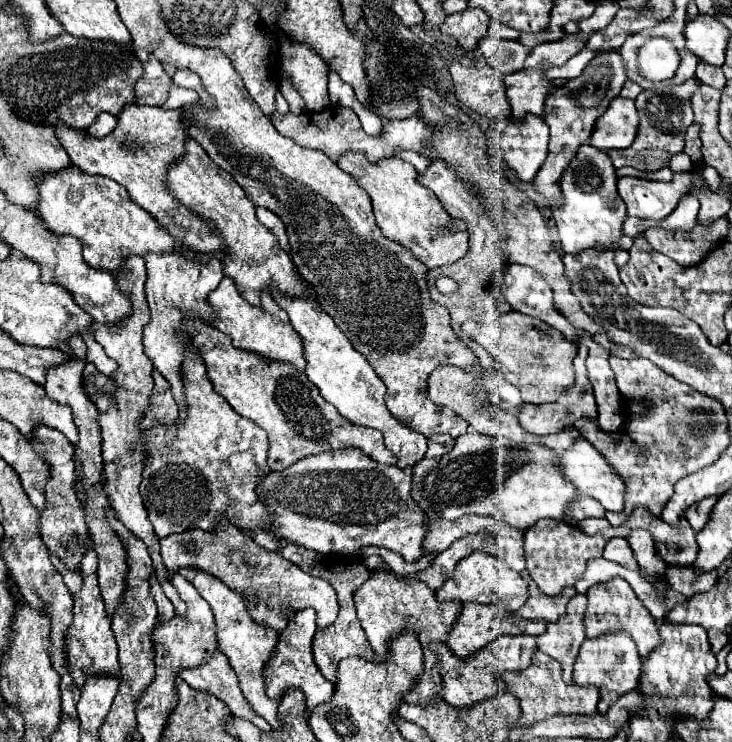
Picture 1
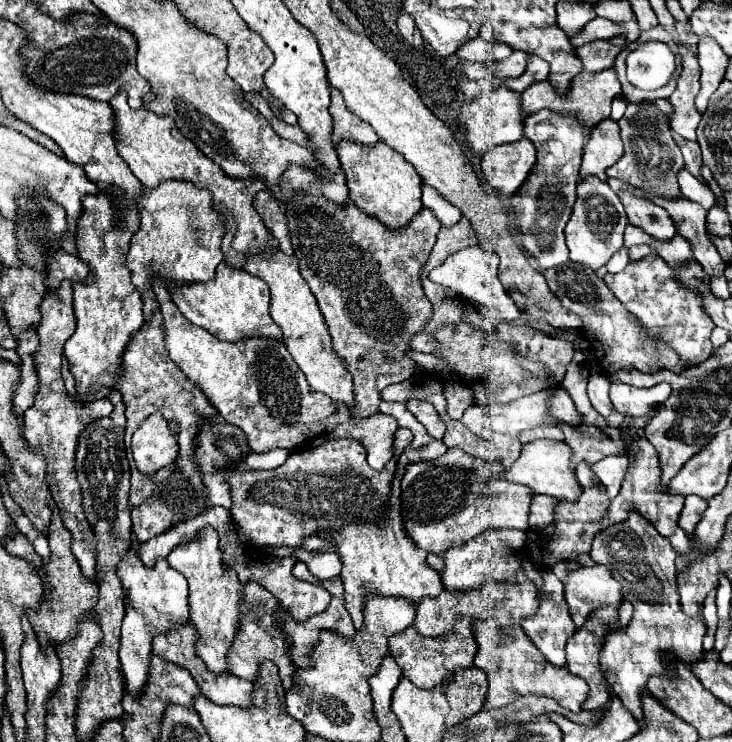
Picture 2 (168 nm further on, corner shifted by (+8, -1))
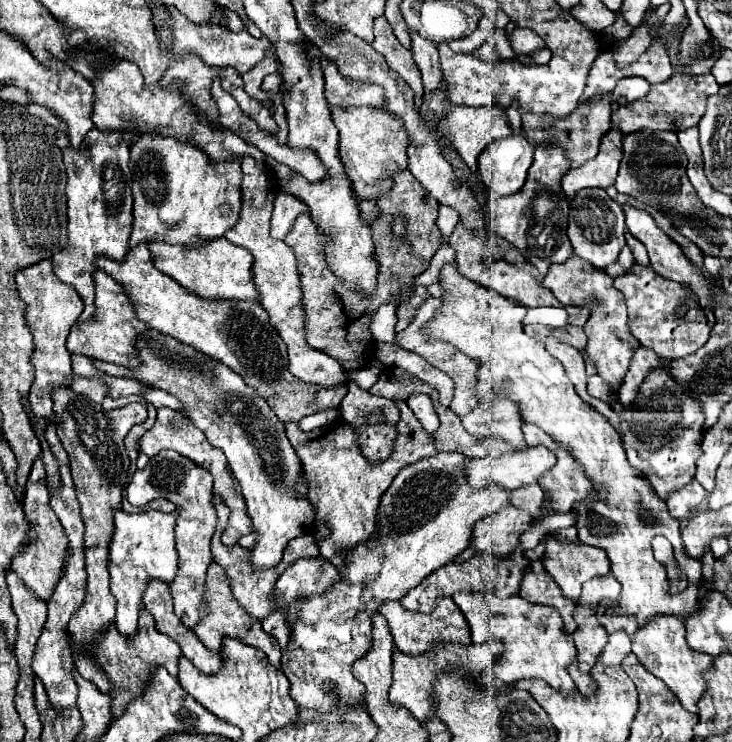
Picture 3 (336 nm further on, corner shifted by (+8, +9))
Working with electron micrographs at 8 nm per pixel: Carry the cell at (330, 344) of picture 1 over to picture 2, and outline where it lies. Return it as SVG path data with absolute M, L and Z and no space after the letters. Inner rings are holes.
M263 251L259 255L247 255L245 267L247 273L263 279L271 289L271 307L269 313L273 321L281 327L283 341L287 345L287 351L293 355L299 369L305 373L307 383L313 391L321 391L329 395L333 401L345 403L347 407L353 403L353 383L351 375L347 375L343 363L339 363L339 357L331 351L331 337L327 331L327 325L323 323L323 315L315 303L315 297L299 273L299 259L287 257L281 251Z

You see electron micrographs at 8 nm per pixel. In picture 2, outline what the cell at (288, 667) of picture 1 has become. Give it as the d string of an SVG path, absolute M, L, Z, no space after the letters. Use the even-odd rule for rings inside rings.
M247 581L241 591L241 601L239 601L239 627L235 633L235 641L231 645L231 651L227 651L227 667L233 675L239 675L247 681L255 681L257 677L257 665L261 661L273 661L279 669L279 677L283 681L283 687L291 687L291 671L293 663L289 661L287 649L285 649L285 639L283 639L283 629L279 627L277 619L277 599L263 589L255 581Z

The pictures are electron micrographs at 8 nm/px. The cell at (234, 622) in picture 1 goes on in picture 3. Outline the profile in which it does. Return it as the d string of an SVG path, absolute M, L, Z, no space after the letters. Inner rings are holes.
M161 451L155 455L149 465L141 471L135 471L129 487L127 487L127 499L129 503L143 503L143 501L153 501L157 497L165 497L173 501L175 505L181 507L177 525L175 525L175 547L179 553L179 571L175 581L171 581L171 595L175 603L175 613L183 621L187 629L195 629L203 615L207 613L207 587L205 587L205 577L207 569L213 561L211 555L211 537L215 533L217 525L217 515L213 507L213 479L211 473L189 461L187 457L175 453L175 451Z

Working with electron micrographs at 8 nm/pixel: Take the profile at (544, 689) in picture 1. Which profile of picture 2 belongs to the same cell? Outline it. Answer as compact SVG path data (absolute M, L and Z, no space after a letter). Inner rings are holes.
M473 619L473 635L477 641L475 665L481 667L491 681L491 689L485 701L485 707L503 707L513 703L517 697L527 693L539 693L555 699L563 709L573 713L581 711L583 701L587 699L589 687L585 679L571 675L569 669L557 667L543 659L543 653L533 647L533 641L519 625L511 627L495 627L493 619Z

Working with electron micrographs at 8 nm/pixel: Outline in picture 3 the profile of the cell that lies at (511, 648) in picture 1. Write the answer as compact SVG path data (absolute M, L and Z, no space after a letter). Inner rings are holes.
M441 597L441 601L437 603L437 609L429 615L411 613L407 609L403 609L403 605L399 601L383 603L379 613L387 619L397 649L407 655L419 655L429 649L435 649L435 645L445 645L445 643L461 643L461 645L471 643L469 625L467 625L461 609L455 605L455 601L451 597Z

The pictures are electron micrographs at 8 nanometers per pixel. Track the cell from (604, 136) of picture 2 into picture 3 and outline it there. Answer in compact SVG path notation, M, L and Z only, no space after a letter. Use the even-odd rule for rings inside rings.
M609 129L603 135L599 153L595 155L595 159L585 161L583 165L569 169L565 173L565 177L561 179L561 185L569 199L573 199L579 189L585 189L585 187L603 187L605 189L615 183L619 161L623 157L621 137L623 137L621 133L615 133L615 129Z

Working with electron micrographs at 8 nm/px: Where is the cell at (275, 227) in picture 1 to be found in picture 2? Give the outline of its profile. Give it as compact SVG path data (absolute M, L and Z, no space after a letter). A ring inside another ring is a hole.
M261 191L255 195L255 207L259 207L259 215L265 221L269 233L279 241L279 251L283 251L285 255L293 255L293 247L291 247L291 235L289 235L289 227L287 227L287 207L285 203L281 203L275 195Z

